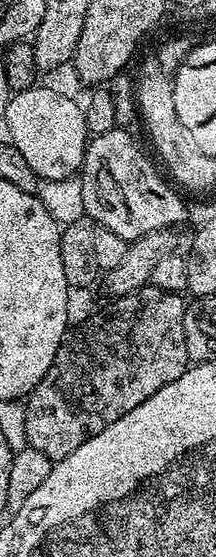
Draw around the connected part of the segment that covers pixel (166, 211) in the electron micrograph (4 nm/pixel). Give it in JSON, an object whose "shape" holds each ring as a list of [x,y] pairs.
{"shape":[[[117,128],[97,134],[87,143],[84,163],[78,171],[85,215],[128,243],[152,232],[179,227],[184,218],[183,200],[175,194],[173,183],[161,173],[157,163],[149,158],[123,128]]]}

